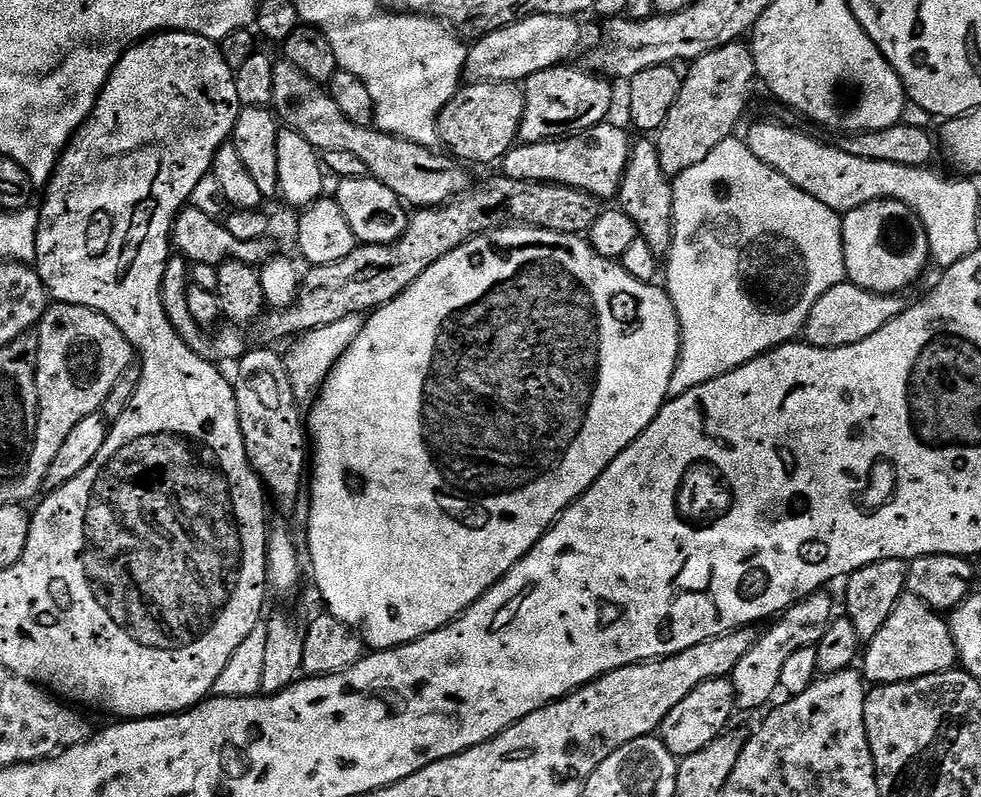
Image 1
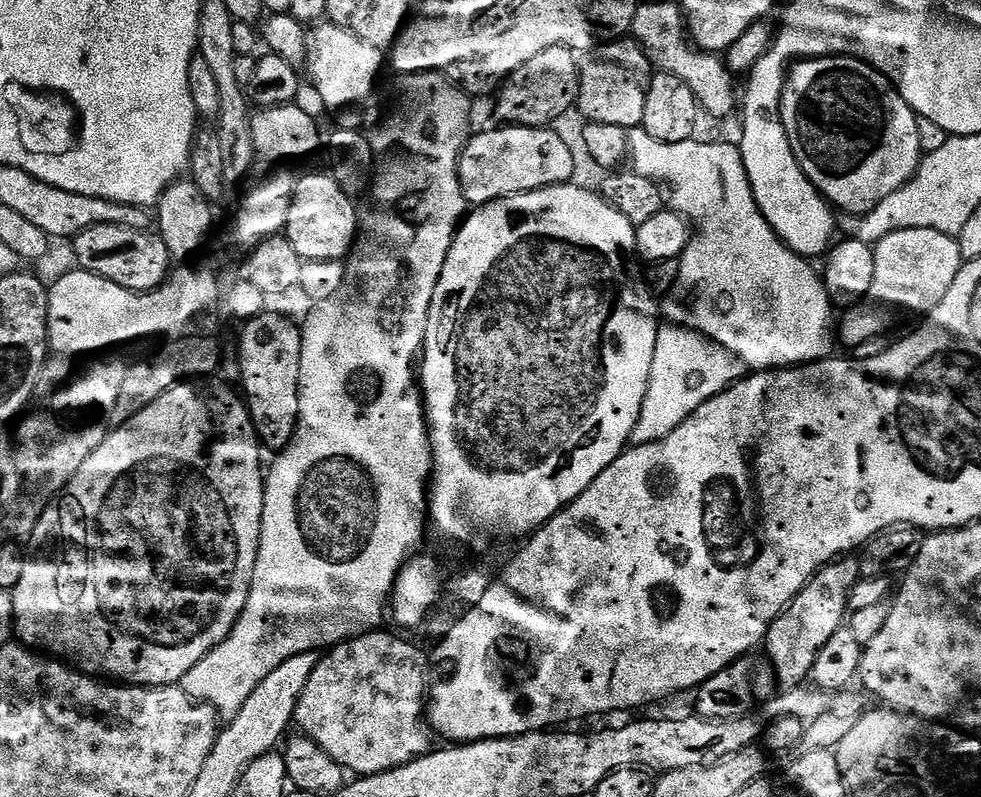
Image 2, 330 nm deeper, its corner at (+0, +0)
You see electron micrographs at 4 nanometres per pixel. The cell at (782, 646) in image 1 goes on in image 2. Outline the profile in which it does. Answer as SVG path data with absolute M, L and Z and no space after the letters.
M845 554L818 569L807 586L784 607L782 614L774 618L762 648L772 663L777 681L785 689L799 688L805 683L804 679L807 681L811 677L814 662L818 662L818 654L822 654L822 646L826 646L834 630L845 627L850 612L848 599L861 578L859 559Z

